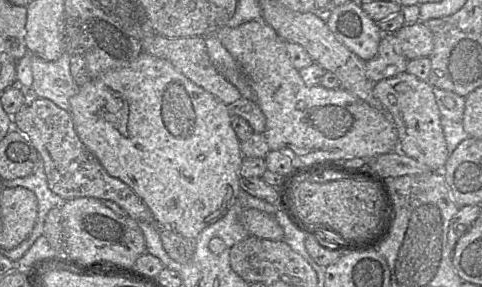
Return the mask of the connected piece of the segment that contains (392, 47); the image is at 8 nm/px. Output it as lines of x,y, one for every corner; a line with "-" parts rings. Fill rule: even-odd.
384,33
376,56
365,62
366,75
375,84
383,79
404,73
407,69
408,61
399,49
395,34

